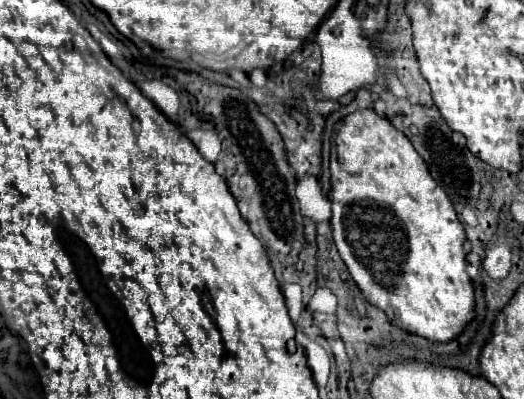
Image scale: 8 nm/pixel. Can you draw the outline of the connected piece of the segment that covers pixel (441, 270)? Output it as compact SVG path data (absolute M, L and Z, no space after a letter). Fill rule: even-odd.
M373 109L355 111L355 113L347 115L343 119L343 123L335 129L329 169L331 169L331 193L333 193L333 203L331 203L331 209L333 209L333 219L331 219L333 239L335 239L335 245L337 245L337 251L339 251L341 259L345 261L355 285L359 287L359 291L363 293L367 303L381 309L395 327L399 327L399 329L403 329L407 333L413 333L417 337L423 337L423 339L427 339L431 343L449 343L455 337L459 337L463 333L465 325L475 317L475 289L473 289L473 281L471 281L471 277L467 273L467 249L465 249L467 235L465 235L465 229L463 229L461 221L457 219L457 213L455 213L447 193L429 175L429 169L425 167L425 161L413 149L411 141L401 131L397 131L387 119L381 119Z

